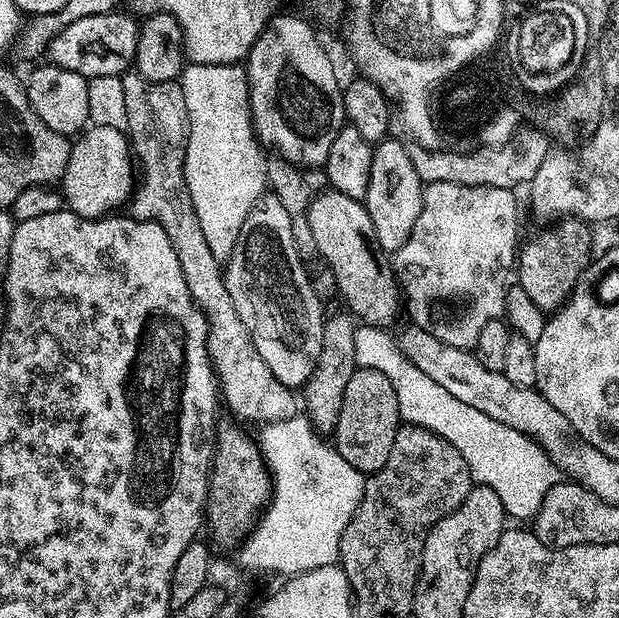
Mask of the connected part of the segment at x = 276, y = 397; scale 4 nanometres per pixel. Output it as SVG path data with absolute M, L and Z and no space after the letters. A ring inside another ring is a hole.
M147 81L146 91L150 91L150 93L144 93L144 97L142 97L146 101L144 111L138 111L138 115L136 113L132 115L132 109L126 109L126 111L130 111L126 133L130 138L131 152L135 154L139 149L142 151L148 149L148 153L144 153L144 158L138 162L139 172L141 174L144 172L144 182L141 180L135 186L130 198L130 208L132 207L130 216L135 221L157 221L166 231L166 235L170 235L170 243L174 247L174 251L178 255L178 263L182 267L182 275L186 275L186 287L190 287L192 302L208 320L208 357L212 361L213 371L216 372L223 404L224 401L228 404L229 409L234 413L232 415L244 423L249 423L248 421L271 423L297 416L302 409L302 401L297 390L283 385L272 374L270 367L266 367L266 359L262 359L262 355L258 355L258 347L252 342L252 336L246 323L242 323L242 319L238 319L238 311L234 308L234 299L230 299L230 291L226 291L221 258L220 261L216 258L219 257L217 250L213 249L212 244L206 239L206 235L202 231L202 223L198 223L198 215L194 211L194 203L190 199L190 191L184 178L184 146L188 132L188 112L180 86L176 81ZM160 137L168 139L168 141L164 145L152 143L152 141L158 141Z

